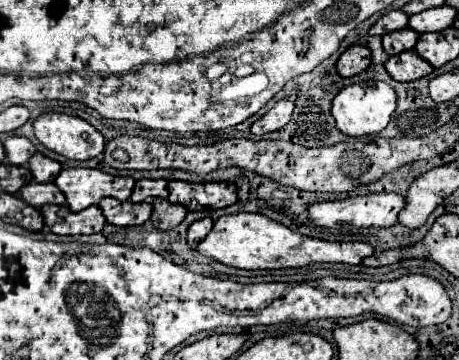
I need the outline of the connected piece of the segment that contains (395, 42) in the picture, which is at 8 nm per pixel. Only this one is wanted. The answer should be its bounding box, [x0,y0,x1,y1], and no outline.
[383,28,419,56]

